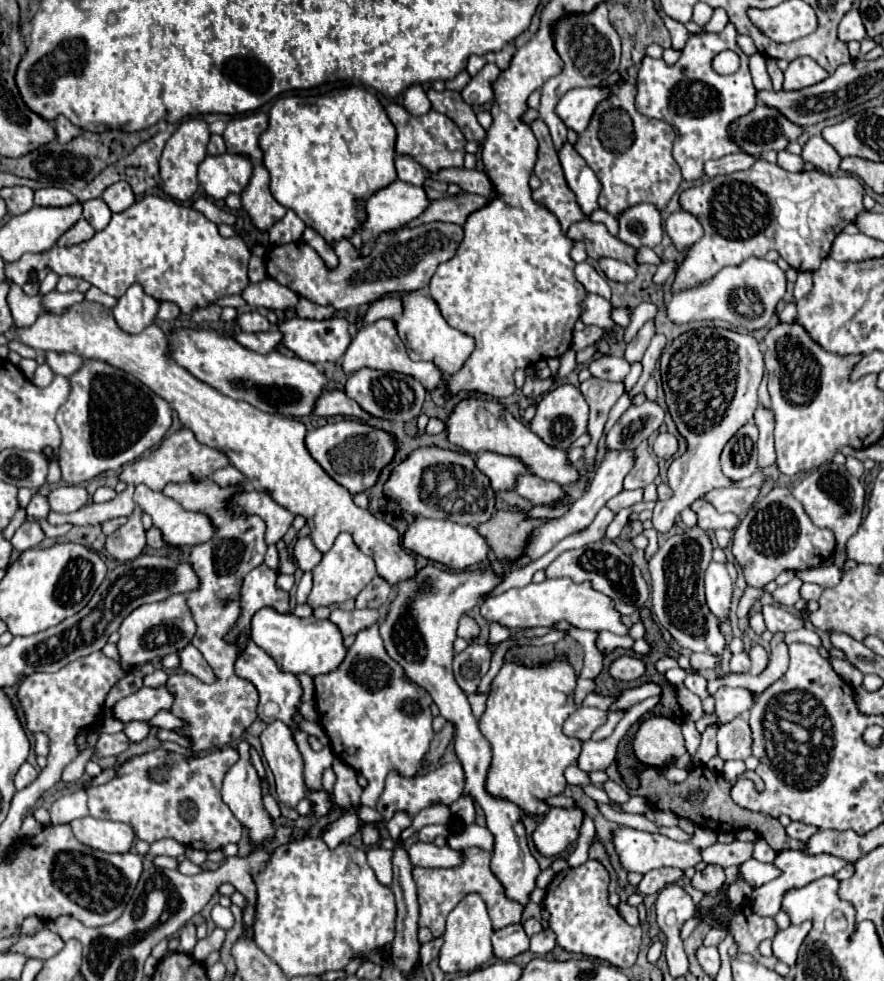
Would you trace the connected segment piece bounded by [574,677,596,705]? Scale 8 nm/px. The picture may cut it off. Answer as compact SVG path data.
M578 679L578 685L576 685L576 695L574 695L574 699L576 699L576 703L580 705L582 703L582 699L588 695L588 693L592 693L594 691L594 687L596 687L596 683L592 681L592 679Z

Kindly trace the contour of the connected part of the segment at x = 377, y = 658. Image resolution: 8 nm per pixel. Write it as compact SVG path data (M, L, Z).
M376 623L356 633L356 641L348 649L338 669L326 675L316 675L314 687L316 687L314 697L320 723L330 737L330 747L334 755L344 763L348 763L354 771L360 771L360 775L364 775L368 781L362 793L362 805L374 807L378 803L378 797L384 791L384 779L390 773L390 769L402 777L414 777L420 771L422 767L420 761L432 741L432 713L430 713L432 697L420 685L412 683L402 671L402 667L388 657Z

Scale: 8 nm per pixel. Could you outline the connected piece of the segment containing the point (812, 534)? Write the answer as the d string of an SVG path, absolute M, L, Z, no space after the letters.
M776 487L756 501L738 523L732 537L732 553L744 571L746 583L754 587L766 587L780 571L786 569L800 571L818 567L834 555L834 547L836 539L832 531L816 527L786 487Z

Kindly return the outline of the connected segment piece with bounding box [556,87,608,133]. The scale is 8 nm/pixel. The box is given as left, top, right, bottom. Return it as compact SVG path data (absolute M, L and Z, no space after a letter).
M606 87L568 91L568 95L564 95L564 99L560 99L560 103L556 105L556 115L568 129L580 133L584 131L584 127L588 127L588 119L592 117L596 103L600 103L604 95L608 95Z

